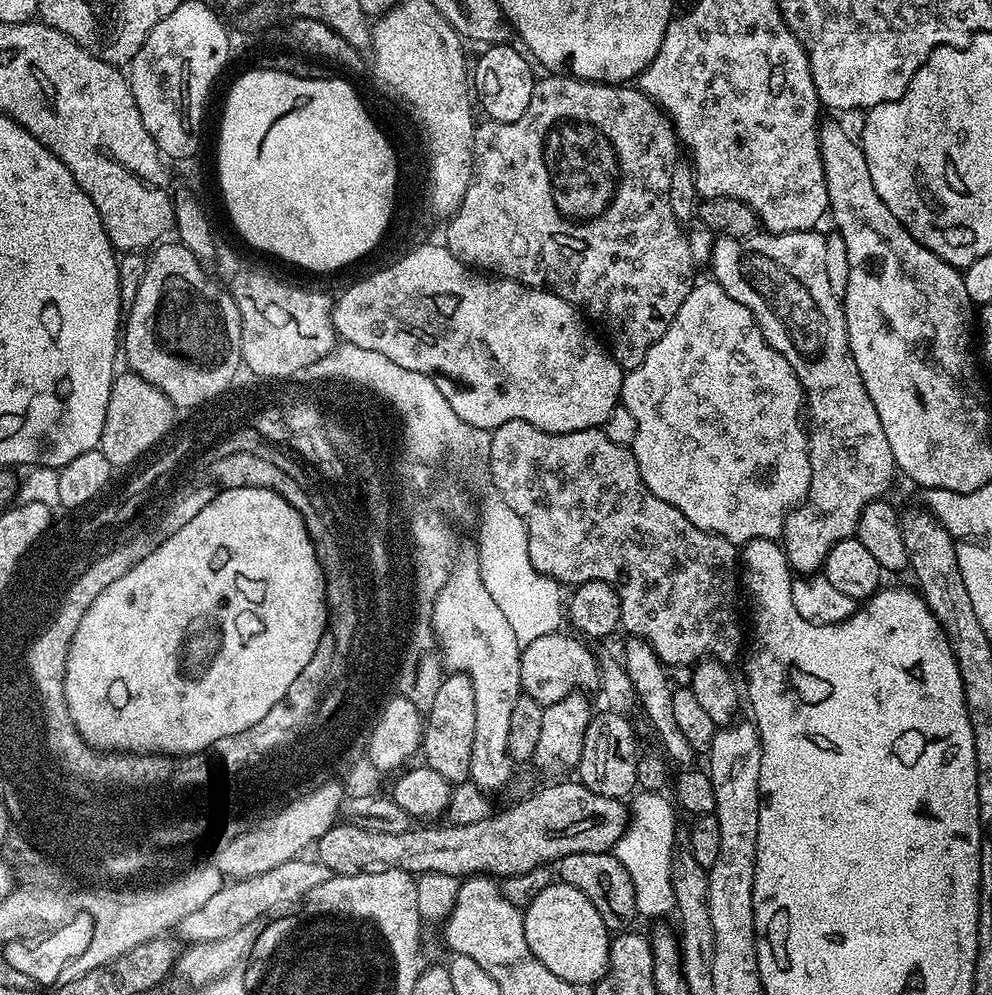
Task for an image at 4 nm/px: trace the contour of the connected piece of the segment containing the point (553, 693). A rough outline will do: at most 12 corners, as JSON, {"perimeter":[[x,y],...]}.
{"perimeter":[[557,630],[520,649],[520,687],[541,706],[595,689],[598,660]]}

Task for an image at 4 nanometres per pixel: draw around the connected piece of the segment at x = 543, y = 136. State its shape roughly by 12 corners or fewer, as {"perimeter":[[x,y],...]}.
{"perimeter":[[544,74],[476,124],[447,221],[642,366],[694,263],[678,137],[636,86]]}

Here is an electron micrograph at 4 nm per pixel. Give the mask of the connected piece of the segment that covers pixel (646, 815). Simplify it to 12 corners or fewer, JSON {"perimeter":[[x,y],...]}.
{"perimeter":[[641,791],[614,849],[641,917],[676,907],[673,803]]}

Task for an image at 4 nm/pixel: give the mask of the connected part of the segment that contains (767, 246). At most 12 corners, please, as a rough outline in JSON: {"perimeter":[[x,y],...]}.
{"perimeter":[[825,233],[741,235],[752,311],[806,393],[796,574],[898,476],[826,278]]}

